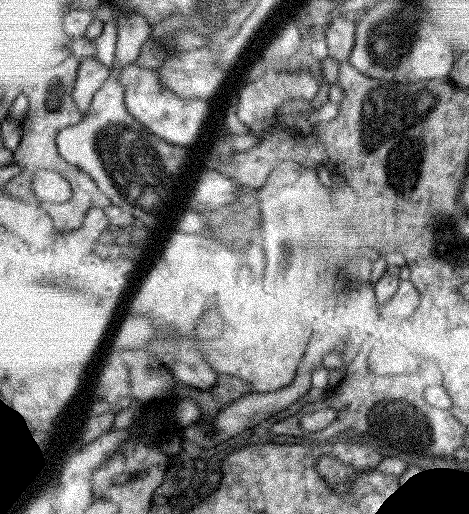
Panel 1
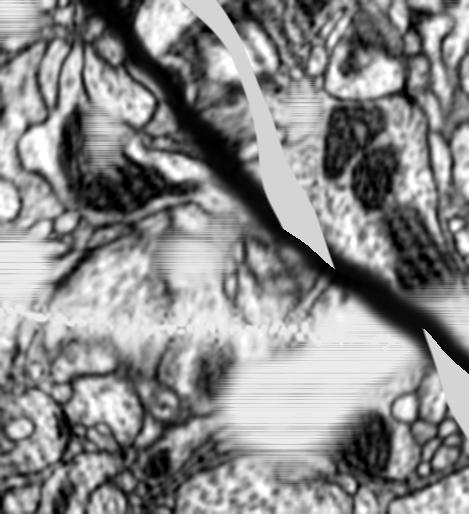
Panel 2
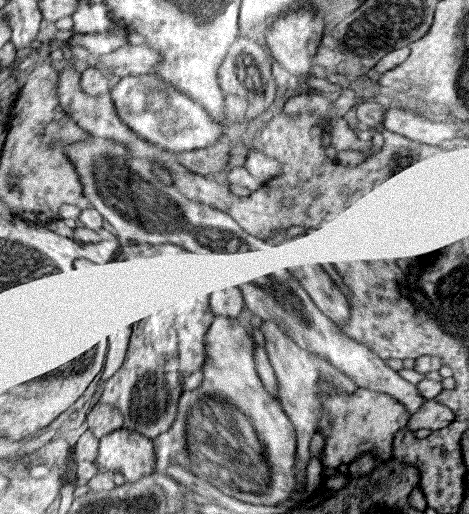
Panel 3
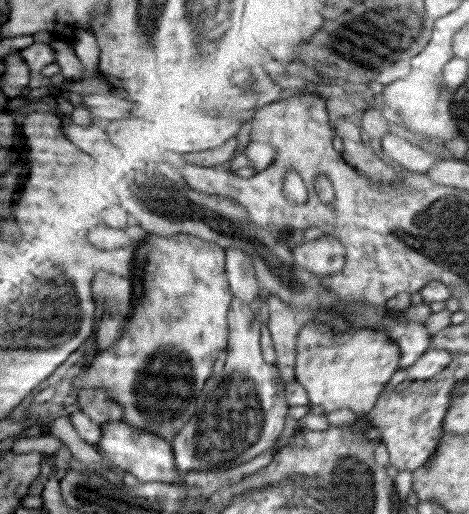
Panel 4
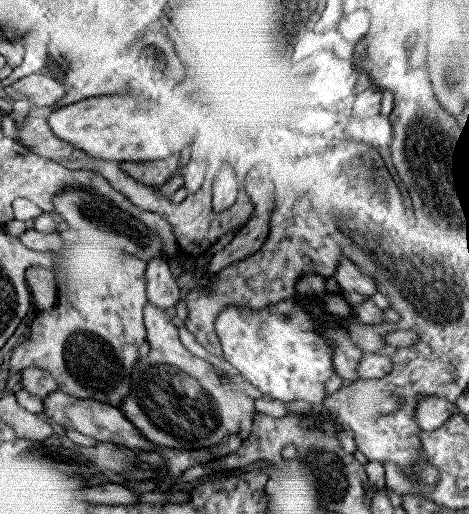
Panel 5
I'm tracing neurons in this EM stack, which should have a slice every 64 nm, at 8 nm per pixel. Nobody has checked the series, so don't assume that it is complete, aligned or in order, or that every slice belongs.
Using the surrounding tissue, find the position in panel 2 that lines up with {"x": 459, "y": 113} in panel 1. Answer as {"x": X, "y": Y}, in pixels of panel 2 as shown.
{"x": 419, "y": 121}

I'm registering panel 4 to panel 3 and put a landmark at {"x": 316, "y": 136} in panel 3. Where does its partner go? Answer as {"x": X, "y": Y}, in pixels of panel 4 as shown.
{"x": 320, "y": 128}

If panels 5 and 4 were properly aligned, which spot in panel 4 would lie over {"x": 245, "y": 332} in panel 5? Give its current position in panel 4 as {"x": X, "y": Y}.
{"x": 323, "y": 341}

